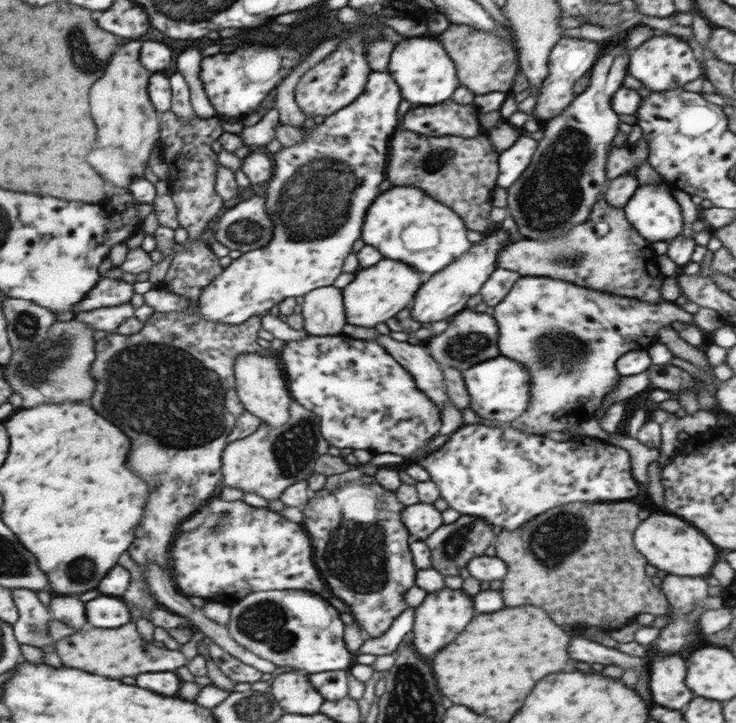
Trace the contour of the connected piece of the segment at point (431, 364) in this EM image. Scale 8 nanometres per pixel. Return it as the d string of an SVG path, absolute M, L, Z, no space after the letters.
M379 333L373 336L373 341L385 346L388 352L391 350L391 354L395 354L395 358L399 358L399 362L403 362L403 366L407 366L411 374L415 374L415 383L419 390L423 390L423 394L435 403L435 406L439 406L439 410L445 408L445 404L450 400L443 388L443 373L436 360L431 360L427 350L421 348L421 344L413 346L407 342L397 342L391 340L388 334Z

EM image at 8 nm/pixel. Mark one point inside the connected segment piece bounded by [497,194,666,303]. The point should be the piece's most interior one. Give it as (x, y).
(614, 261)

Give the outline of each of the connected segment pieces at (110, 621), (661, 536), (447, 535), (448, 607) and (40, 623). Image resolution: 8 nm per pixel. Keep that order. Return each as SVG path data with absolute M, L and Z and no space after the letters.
M101 596L91 600L87 606L87 618L97 628L121 628L131 622L129 608L119 598Z
M653 514L645 518L641 525L635 529L633 542L635 550L647 558L657 571L663 571L667 575L683 577L707 577L711 566L717 560L717 550L715 546L701 534L700 530L695 530L694 525L689 526L686 520L679 520L677 515L667 516L667 514Z
M459 515L454 522L435 529L425 538L424 543L431 551L431 566L443 578L443 576L457 576L459 570L469 564L470 558L483 556L485 548L493 544L495 535L494 528L483 518Z
M447 587L425 595L421 604L413 609L412 646L418 655L431 658L435 656L443 646L455 640L455 636L467 626L467 622L473 618L473 604L467 594L461 590L452 590Z
M15 588L11 591L13 591L20 612L20 618L14 624L18 641L37 648L43 648L49 644L55 645L53 637L48 634L48 629L49 624L56 618L50 607L41 602L37 591L27 588Z

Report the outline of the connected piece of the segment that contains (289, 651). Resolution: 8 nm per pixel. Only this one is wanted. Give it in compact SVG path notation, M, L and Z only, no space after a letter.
M272 590L247 594L241 601L229 603L230 617L227 622L227 633L233 641L251 651L259 658L273 663L275 666L290 666L305 674L327 673L343 670L352 666L351 654L345 650L341 634L343 624L335 608L321 596L305 590Z

